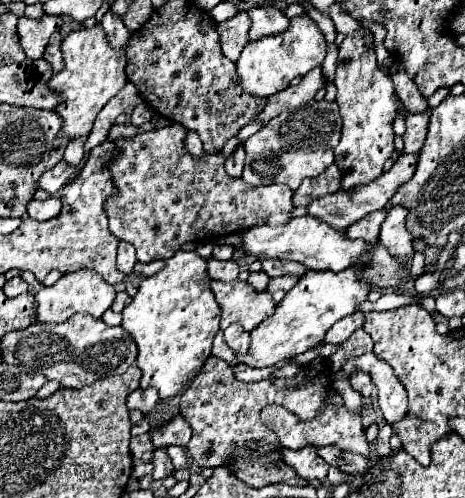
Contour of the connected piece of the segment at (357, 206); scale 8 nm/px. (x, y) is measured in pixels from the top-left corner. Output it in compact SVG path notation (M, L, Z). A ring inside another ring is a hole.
M403 153L403 155L393 163L393 167L391 167L389 171L381 173L381 175L379 175L375 181L371 181L369 185L365 185L365 187L355 187L355 189L349 189L349 191L339 189L339 191L333 193L333 195L315 199L315 201L309 205L309 215L313 215L313 217L317 217L317 219L321 219L321 221L325 221L325 223L329 223L329 225L333 225L335 229L347 229L349 225L357 223L361 217L373 213L373 211L377 211L377 209L383 209L383 207L389 203L389 199L397 193L399 185L407 183L407 181L413 177L415 165L417 165L417 157Z

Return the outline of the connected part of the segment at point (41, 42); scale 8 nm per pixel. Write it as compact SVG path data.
M43 15L39 19L21 17L17 31L21 39L21 47L29 59L43 59L43 51L47 47L49 37L61 29L59 15Z

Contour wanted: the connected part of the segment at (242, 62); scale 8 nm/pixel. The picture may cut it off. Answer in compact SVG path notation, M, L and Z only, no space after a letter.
M307 15L293 17L291 25L283 33L267 35L257 41L249 41L245 45L237 61L241 87L247 89L247 93L257 97L275 95L279 93L279 89L285 89L287 85L291 85L295 77L303 77L315 65L321 65L325 59L325 51L327 51L327 43L321 29Z

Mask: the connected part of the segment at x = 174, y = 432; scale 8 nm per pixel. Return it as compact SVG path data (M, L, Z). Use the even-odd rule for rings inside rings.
M177 413L171 421L163 423L159 429L151 429L149 437L155 447L169 447L169 445L185 447L191 439L191 427L183 419L183 415Z

